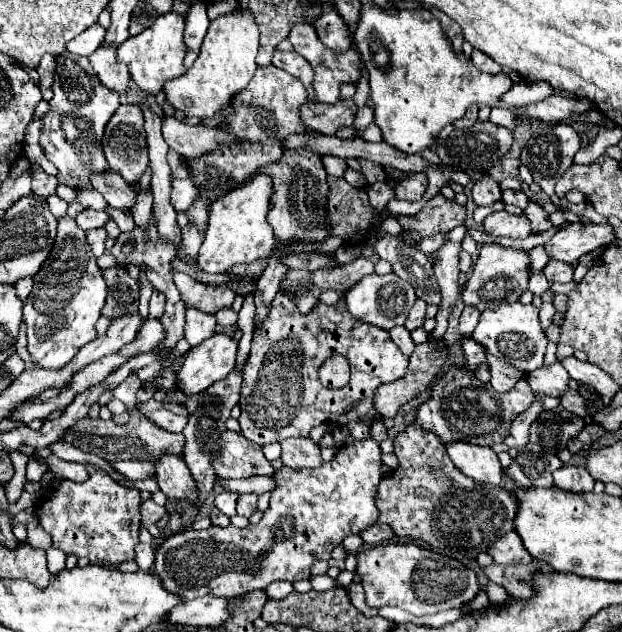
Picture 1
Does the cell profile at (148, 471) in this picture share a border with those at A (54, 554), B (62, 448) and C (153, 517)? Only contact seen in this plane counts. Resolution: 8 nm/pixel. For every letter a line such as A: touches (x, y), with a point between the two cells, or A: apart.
A: apart
B: touches (119, 471)
C: apart

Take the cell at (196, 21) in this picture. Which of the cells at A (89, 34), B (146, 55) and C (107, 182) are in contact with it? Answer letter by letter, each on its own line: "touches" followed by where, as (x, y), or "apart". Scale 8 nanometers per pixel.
A: apart
B: touches (184, 42)
C: apart

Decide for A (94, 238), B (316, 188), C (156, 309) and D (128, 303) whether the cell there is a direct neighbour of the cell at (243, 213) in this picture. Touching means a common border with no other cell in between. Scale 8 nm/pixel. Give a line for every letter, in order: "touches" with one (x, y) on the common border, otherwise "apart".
A: apart
B: touches (269, 204)
C: apart
D: apart

